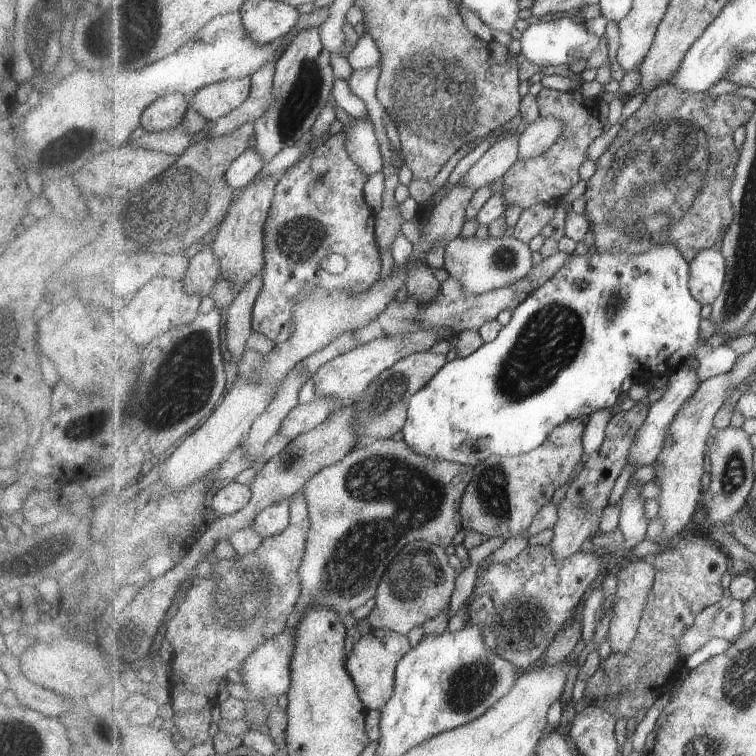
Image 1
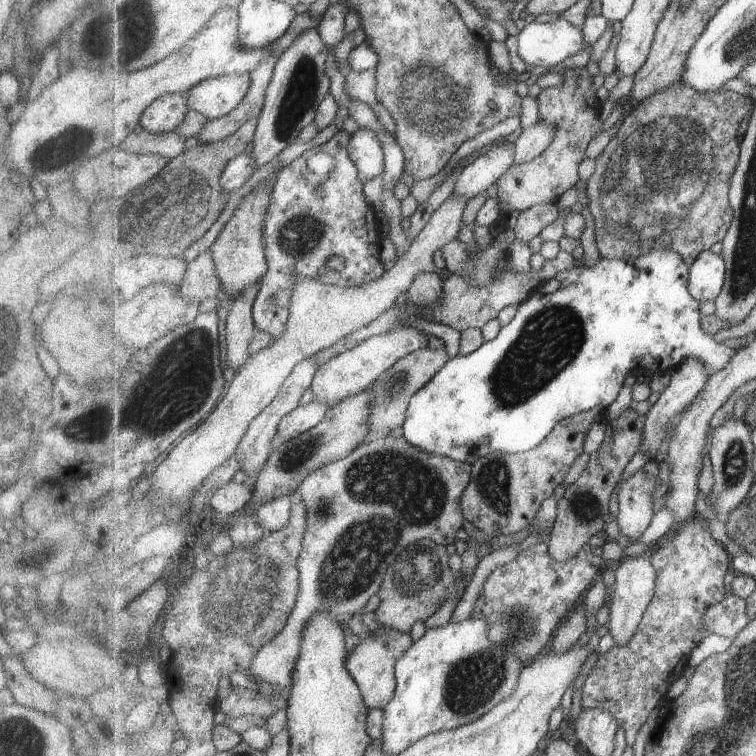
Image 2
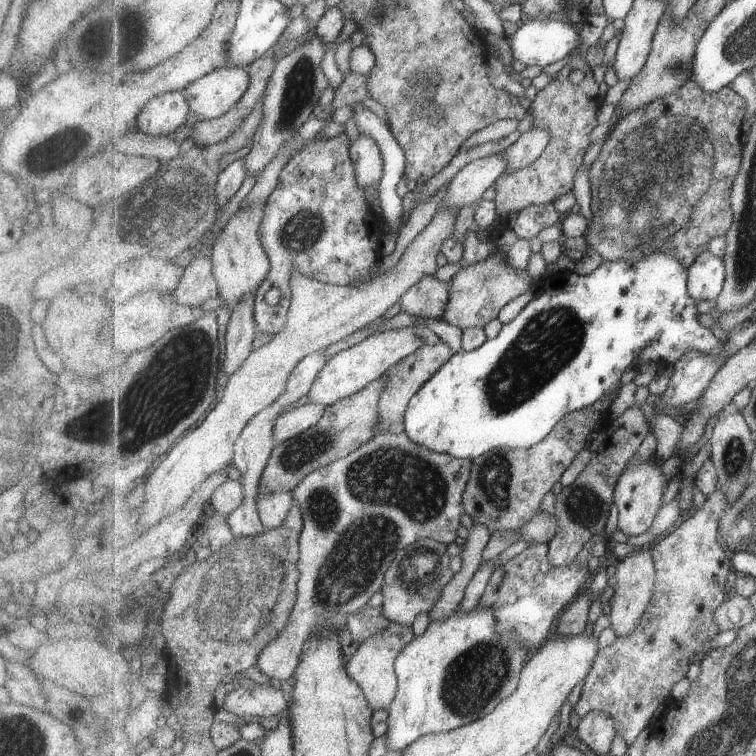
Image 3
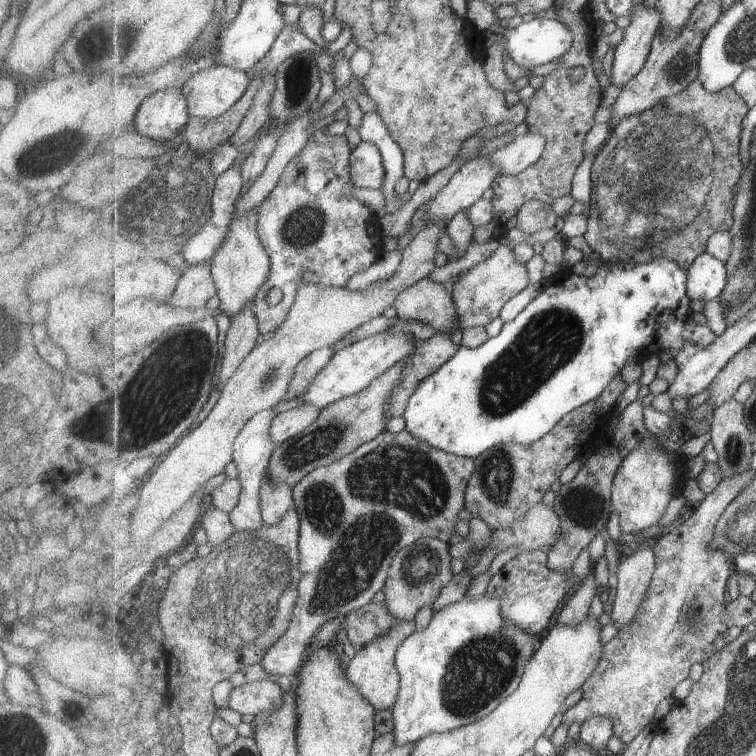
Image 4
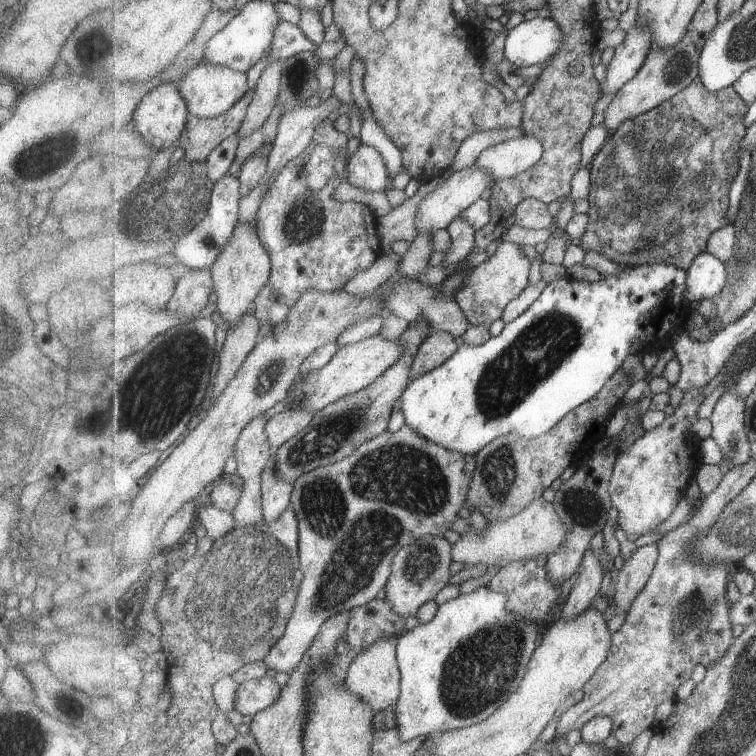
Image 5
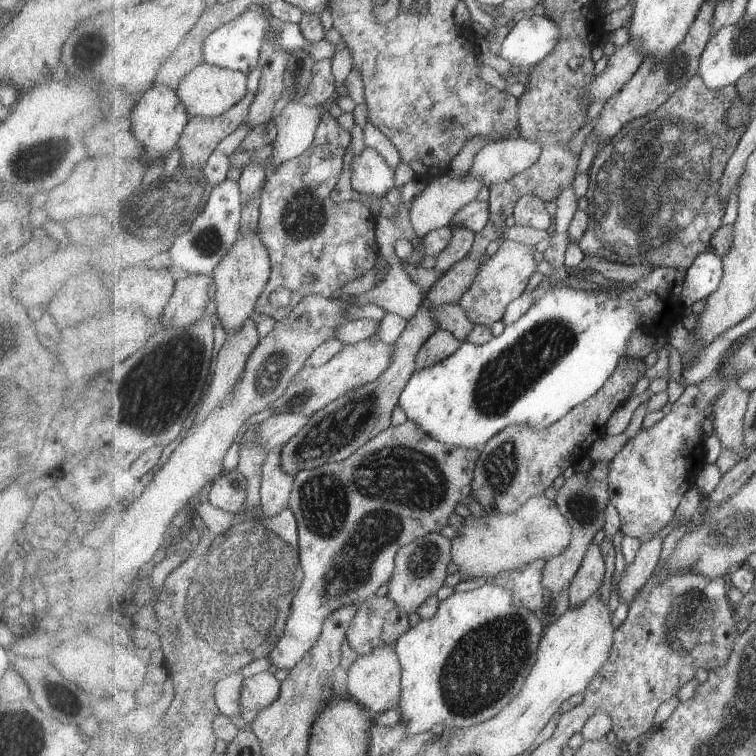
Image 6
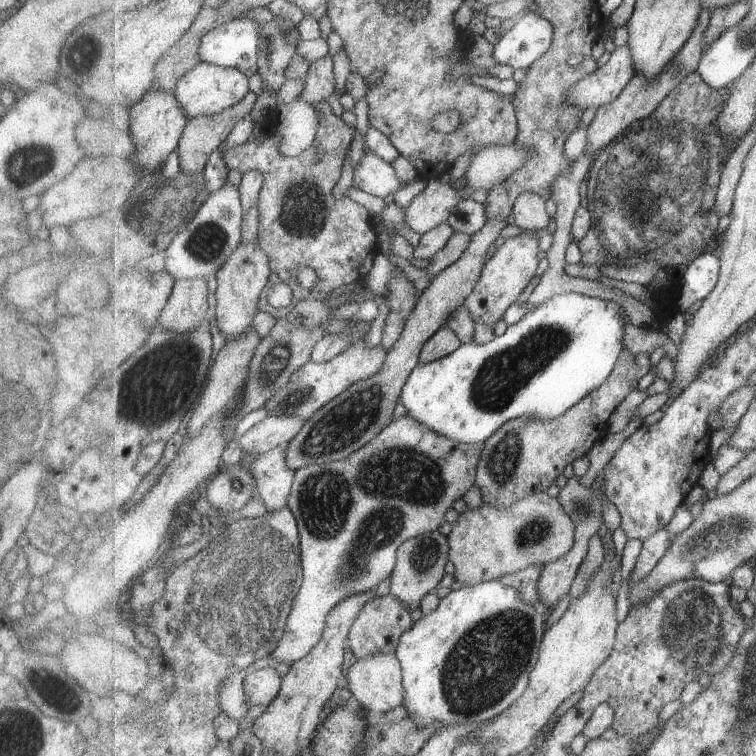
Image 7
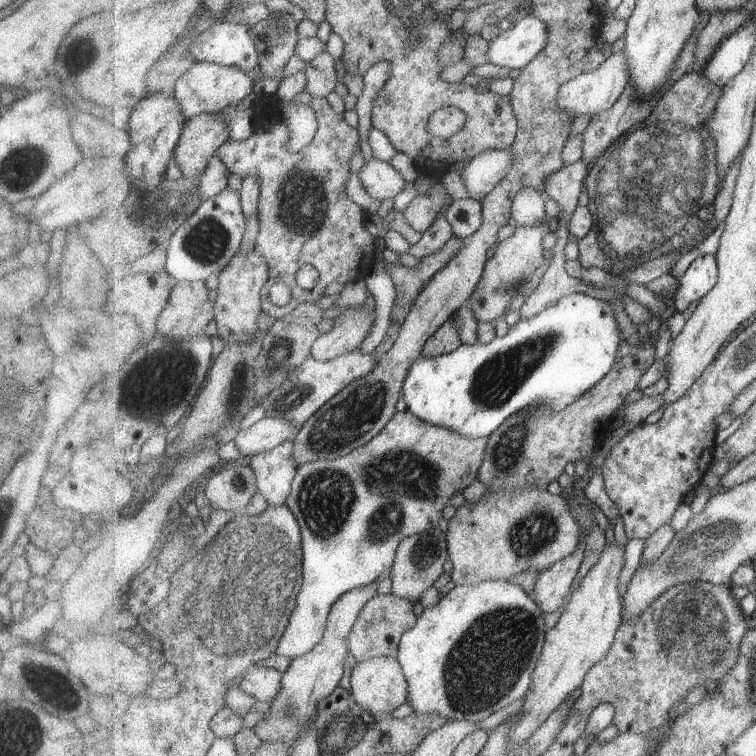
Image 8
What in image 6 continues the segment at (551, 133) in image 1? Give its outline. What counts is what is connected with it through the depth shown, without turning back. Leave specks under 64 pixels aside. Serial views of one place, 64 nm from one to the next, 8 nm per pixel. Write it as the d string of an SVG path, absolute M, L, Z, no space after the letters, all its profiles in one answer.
M509 137L477 150L470 170L490 188L492 184L511 180L531 168L542 152L543 147L534 140Z

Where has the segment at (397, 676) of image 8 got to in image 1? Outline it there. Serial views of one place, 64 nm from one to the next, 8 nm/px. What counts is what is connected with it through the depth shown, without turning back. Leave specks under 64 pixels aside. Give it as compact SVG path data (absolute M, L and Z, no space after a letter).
M374 629L362 634L347 657L346 667L368 711L380 711L394 695L398 664L411 652L410 637L391 629Z

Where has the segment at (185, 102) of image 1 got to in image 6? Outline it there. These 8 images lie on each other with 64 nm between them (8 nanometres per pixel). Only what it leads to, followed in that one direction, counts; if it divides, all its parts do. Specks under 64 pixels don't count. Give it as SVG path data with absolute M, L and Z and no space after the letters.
M157 84L145 92L134 106L127 125L131 127L137 140L142 142L146 150L143 159L152 162L178 146L179 139L182 138L183 131L186 130L187 123L190 122L190 117L191 114L187 112L187 107L179 98L176 89Z

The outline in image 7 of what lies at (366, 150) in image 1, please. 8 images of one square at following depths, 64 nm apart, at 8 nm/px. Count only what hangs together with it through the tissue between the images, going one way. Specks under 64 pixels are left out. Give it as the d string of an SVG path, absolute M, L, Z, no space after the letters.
M369 150L353 170L352 186L366 193L385 198L404 186L395 167Z

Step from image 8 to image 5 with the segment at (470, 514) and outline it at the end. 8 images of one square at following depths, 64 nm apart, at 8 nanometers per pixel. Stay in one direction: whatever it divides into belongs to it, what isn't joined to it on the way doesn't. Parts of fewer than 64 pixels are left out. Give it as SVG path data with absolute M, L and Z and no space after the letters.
M542 497L525 511L516 513L507 520L491 521L489 524L485 533L478 533L471 528L453 544L452 556L455 561L462 562L467 568L481 563L490 567L500 562L503 568L506 564L529 560L534 556L549 556L557 552L567 538L566 524L559 516L554 503L547 502Z

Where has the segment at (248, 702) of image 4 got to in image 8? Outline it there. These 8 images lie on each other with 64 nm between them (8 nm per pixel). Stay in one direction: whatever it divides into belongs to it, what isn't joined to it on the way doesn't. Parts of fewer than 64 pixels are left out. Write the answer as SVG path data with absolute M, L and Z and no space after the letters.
M255 666L241 678L240 687L255 700L271 703L281 692L282 676L272 667Z

